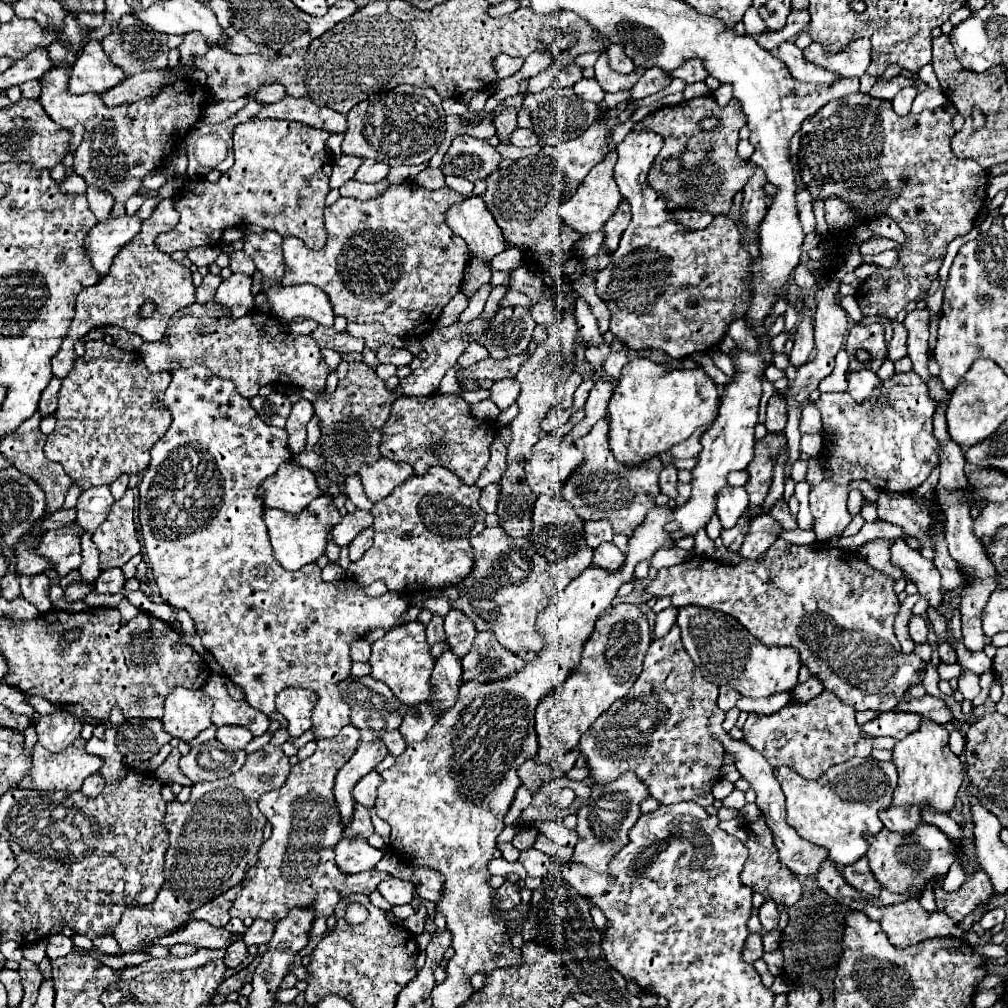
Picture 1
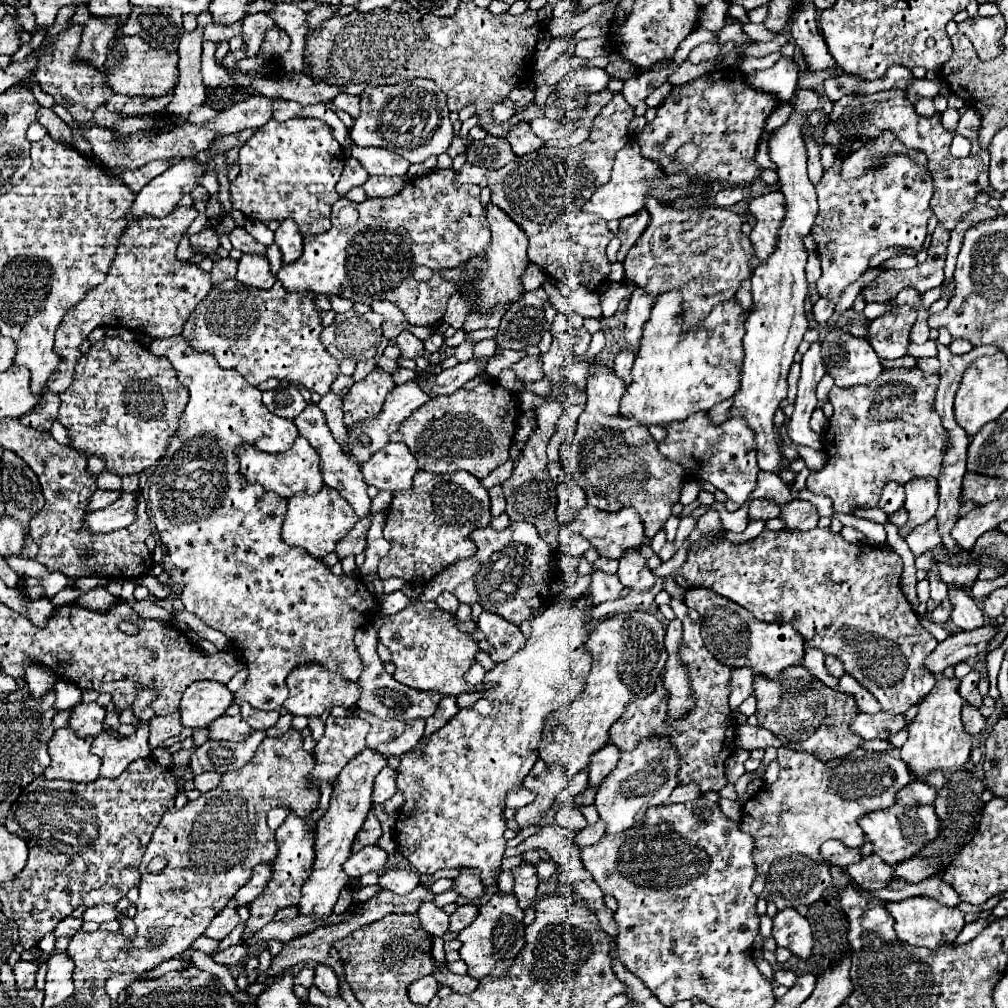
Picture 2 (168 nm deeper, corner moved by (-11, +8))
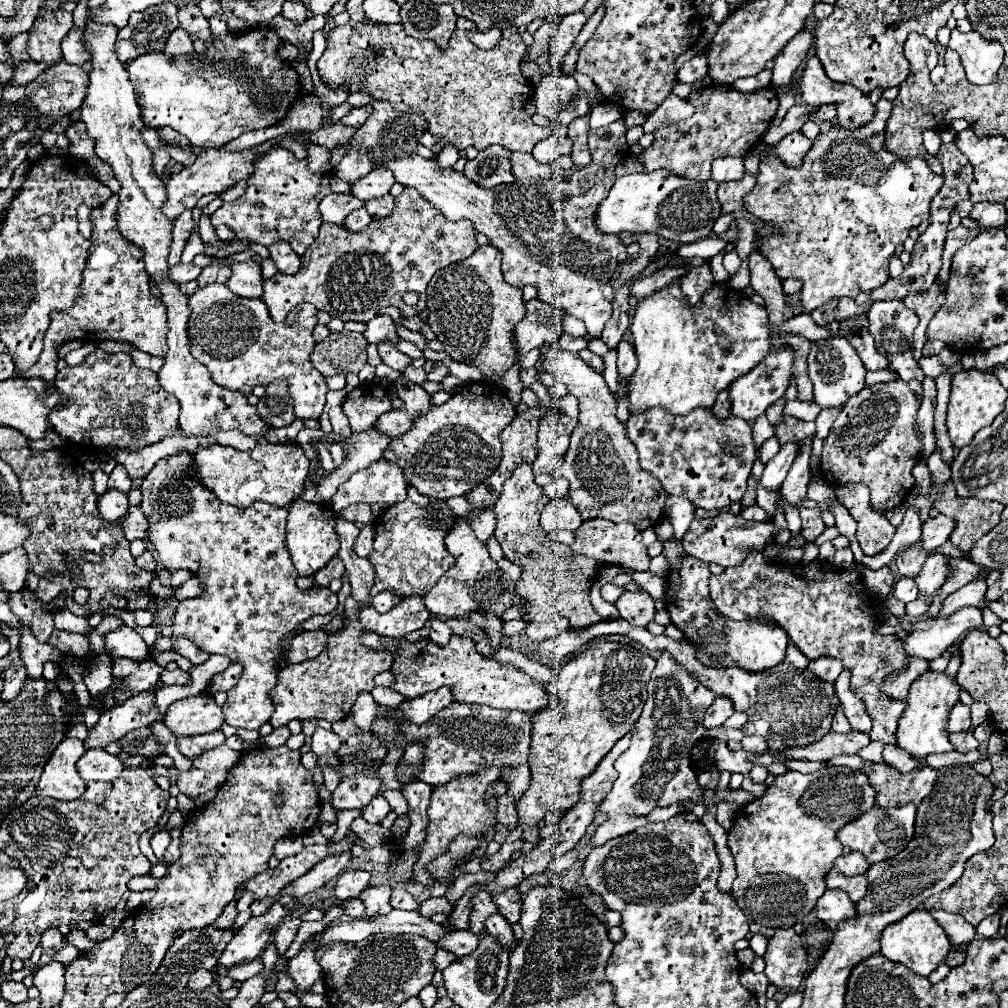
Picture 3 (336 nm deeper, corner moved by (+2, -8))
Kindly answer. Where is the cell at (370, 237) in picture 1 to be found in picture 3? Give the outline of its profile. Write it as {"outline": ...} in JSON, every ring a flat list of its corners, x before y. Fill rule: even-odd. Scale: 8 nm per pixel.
{"outline":[[405,188,403,194,397,196,393,214,381,220,373,220,359,234,349,232,345,226,323,224,317,240,301,256,301,270,297,274,277,272,273,278,265,280,265,286,263,286,265,292,261,300,267,304,267,310,275,322,283,322,287,318,287,312,291,312,301,302,311,302,315,304,317,310,329,312,333,318,339,318,343,322,347,320,369,322,377,316,379,308,385,308,385,306,397,306,403,312,403,316,417,316,425,308,425,300,427,300,425,290,427,290,431,276,439,268,445,268,453,262,469,258,475,250,477,250,475,228,469,220,449,222,415,188],[409,290,419,294,417,306,407,306,403,302,403,294]]}

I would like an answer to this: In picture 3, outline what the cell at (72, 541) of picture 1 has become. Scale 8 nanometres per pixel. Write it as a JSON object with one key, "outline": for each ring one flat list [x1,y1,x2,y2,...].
{"outline":[[139,506,129,508,127,516,119,524,121,524,127,540,135,540,135,538,145,540,145,542,149,540,149,522,145,520,145,516,143,516]]}

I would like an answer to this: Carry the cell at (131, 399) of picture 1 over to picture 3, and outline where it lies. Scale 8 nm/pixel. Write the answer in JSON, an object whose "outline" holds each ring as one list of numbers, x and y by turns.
{"outline":[[91,352,83,364,57,372,55,386,61,396,71,398,69,406,55,410,49,420,55,432,75,444,83,442,87,452,141,450,171,436,177,430,177,398,157,384,157,374,141,370,131,362,129,352]]}

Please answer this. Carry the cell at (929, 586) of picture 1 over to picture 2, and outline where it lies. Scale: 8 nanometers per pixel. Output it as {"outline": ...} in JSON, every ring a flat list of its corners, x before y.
{"outline":[[948,584,948,598,952,604,952,622,962,630,972,630,984,624,982,610,976,606,972,596,956,584]]}

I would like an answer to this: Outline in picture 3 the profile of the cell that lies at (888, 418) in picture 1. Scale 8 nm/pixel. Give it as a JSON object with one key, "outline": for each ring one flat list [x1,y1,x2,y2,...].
{"outline":[[903,380,875,384,851,396,823,444,821,470,827,482,863,482,871,490,871,508,879,512,901,506,913,490,911,468,923,454,915,422,917,410,917,396]]}

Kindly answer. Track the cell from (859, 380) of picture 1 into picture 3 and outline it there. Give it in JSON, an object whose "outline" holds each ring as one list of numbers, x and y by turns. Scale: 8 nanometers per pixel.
{"outline":[[843,336,821,338,813,342,811,352,807,356,807,376,813,384,813,398,821,408,833,408,855,396,865,386,865,366,857,356,855,348]]}

